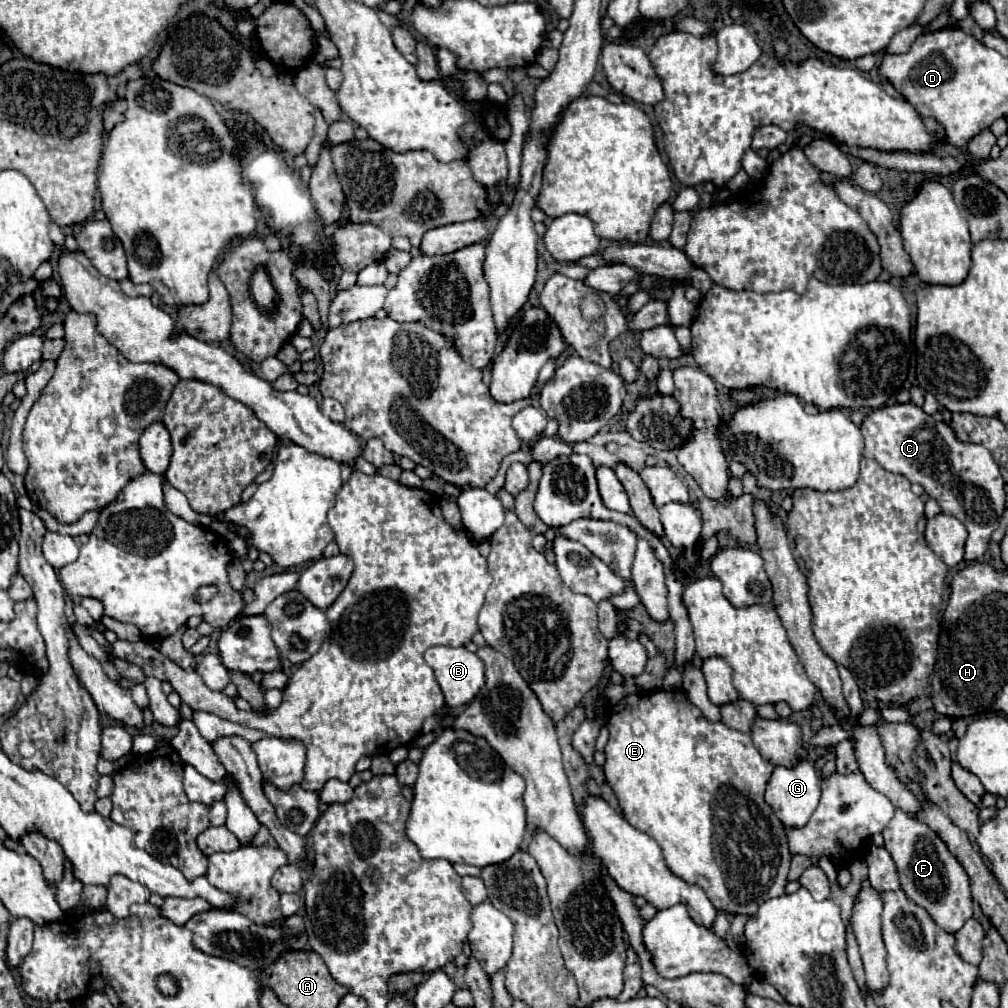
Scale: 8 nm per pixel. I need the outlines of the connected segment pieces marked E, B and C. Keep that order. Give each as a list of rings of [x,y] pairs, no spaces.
[[[658,690],[658,692],[640,692],[640,694],[630,694],[624,696],[618,704],[610,706],[608,710],[608,720],[606,720],[606,728],[610,732],[608,744],[606,744],[606,764],[604,764],[604,776],[606,782],[612,786],[618,804],[622,808],[622,814],[626,816],[626,820],[638,828],[644,830],[648,836],[652,836],[658,846],[662,848],[662,856],[666,866],[670,868],[670,872],[690,884],[700,886],[706,896],[710,898],[710,902],[716,906],[716,910],[724,910],[730,914],[748,914],[752,916],[758,906],[762,902],[766,902],[768,898],[774,896],[782,896],[784,894],[784,886],[786,886],[786,874],[790,868],[790,850],[788,850],[788,840],[786,840],[786,832],[782,822],[776,818],[774,810],[764,802],[764,788],[766,782],[770,780],[770,774],[774,770],[774,766],[762,758],[762,754],[754,748],[750,736],[746,732],[740,730],[732,730],[728,726],[724,726],[722,722],[710,722],[688,698],[686,692],[676,692],[676,690]]]
[[[432,646],[424,660],[436,674],[448,710],[468,704],[484,686],[484,662],[466,648]]]
[[[910,402],[882,406],[874,410],[872,414],[866,416],[860,430],[866,442],[866,448],[864,448],[866,458],[876,460],[888,472],[906,476],[912,484],[920,484],[926,490],[926,494],[940,504],[944,514],[956,516],[966,526],[968,538],[966,538],[966,548],[964,548],[964,560],[970,562],[984,556],[990,536],[998,528],[998,522],[1004,512],[1004,480],[990,450],[986,450],[982,444],[958,440],[954,430],[946,422],[934,420],[920,406],[910,404]]]

